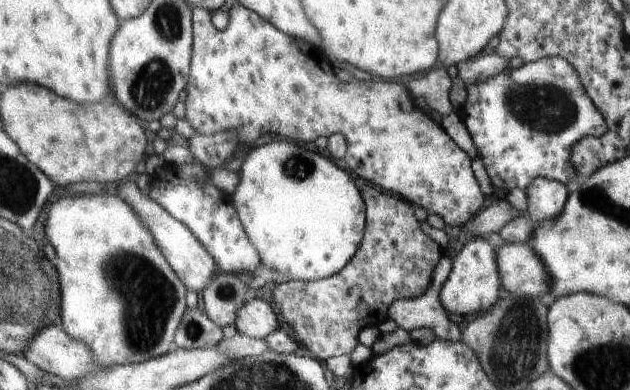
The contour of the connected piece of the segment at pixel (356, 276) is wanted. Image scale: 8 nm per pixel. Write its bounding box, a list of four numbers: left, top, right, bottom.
[273,176,439,361]

